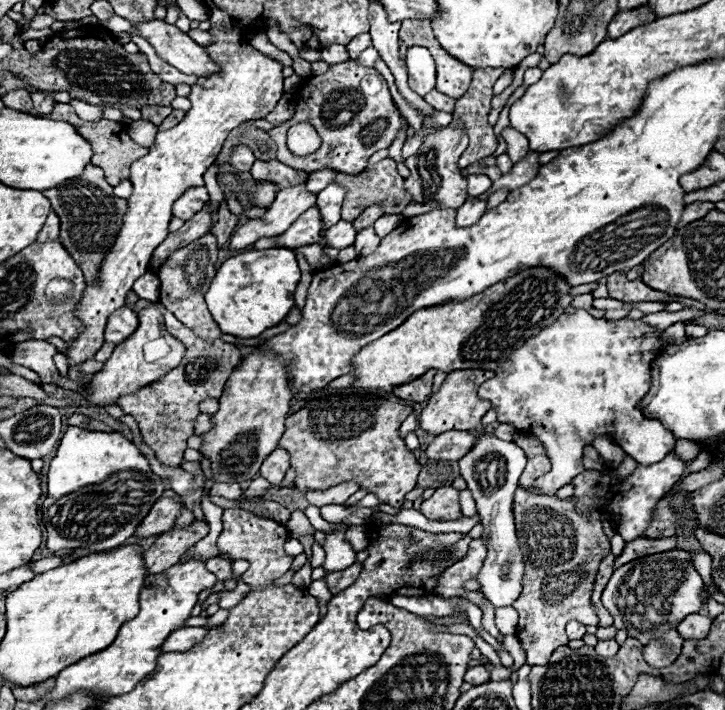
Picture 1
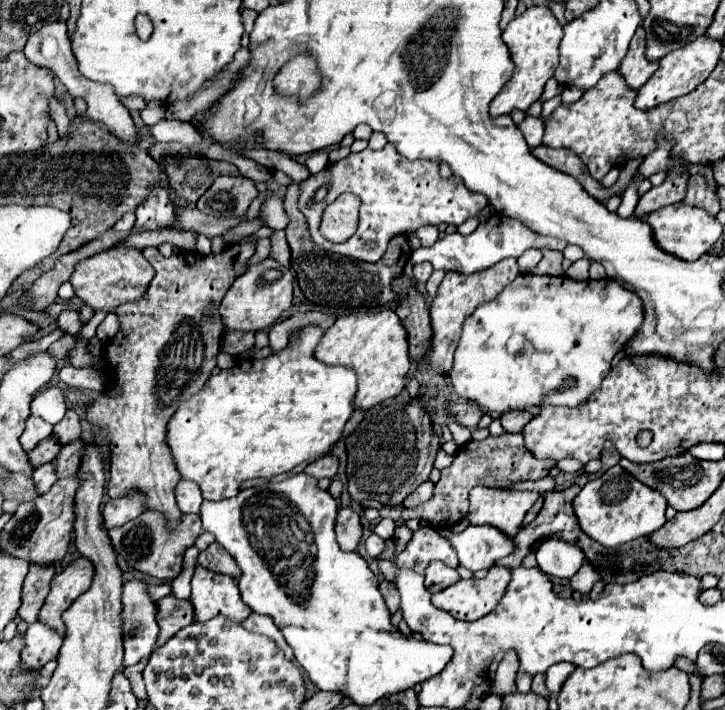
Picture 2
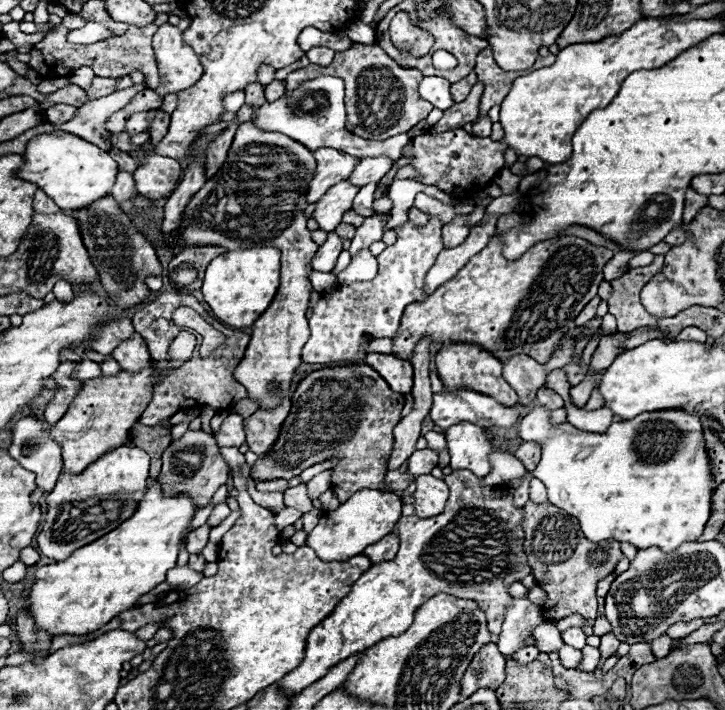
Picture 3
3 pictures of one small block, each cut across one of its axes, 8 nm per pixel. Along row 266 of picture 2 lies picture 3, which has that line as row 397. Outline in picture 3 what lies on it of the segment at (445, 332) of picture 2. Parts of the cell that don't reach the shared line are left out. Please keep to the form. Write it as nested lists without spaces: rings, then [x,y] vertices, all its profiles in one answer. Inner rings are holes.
[[[474,344],[444,346],[436,354],[436,366],[446,390],[460,390],[460,386],[468,386],[468,390],[476,390],[480,394],[488,394],[496,398],[496,402],[504,402],[504,406],[512,406],[518,402],[516,390],[512,390],[512,386],[508,386],[508,382],[502,378],[502,362],[498,362],[492,354],[484,352]]]

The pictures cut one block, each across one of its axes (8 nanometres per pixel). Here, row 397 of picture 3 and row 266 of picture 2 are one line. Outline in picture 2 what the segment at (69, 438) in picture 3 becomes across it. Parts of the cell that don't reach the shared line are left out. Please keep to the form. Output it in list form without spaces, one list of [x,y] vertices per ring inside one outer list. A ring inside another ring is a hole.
[[[116,246],[88,260],[82,260],[76,266],[70,282],[76,290],[76,296],[82,298],[84,304],[92,306],[94,310],[116,310],[122,304],[138,302],[144,296],[144,292],[148,290],[154,276],[156,276],[154,268],[150,266],[150,262],[144,258],[140,250]]]

